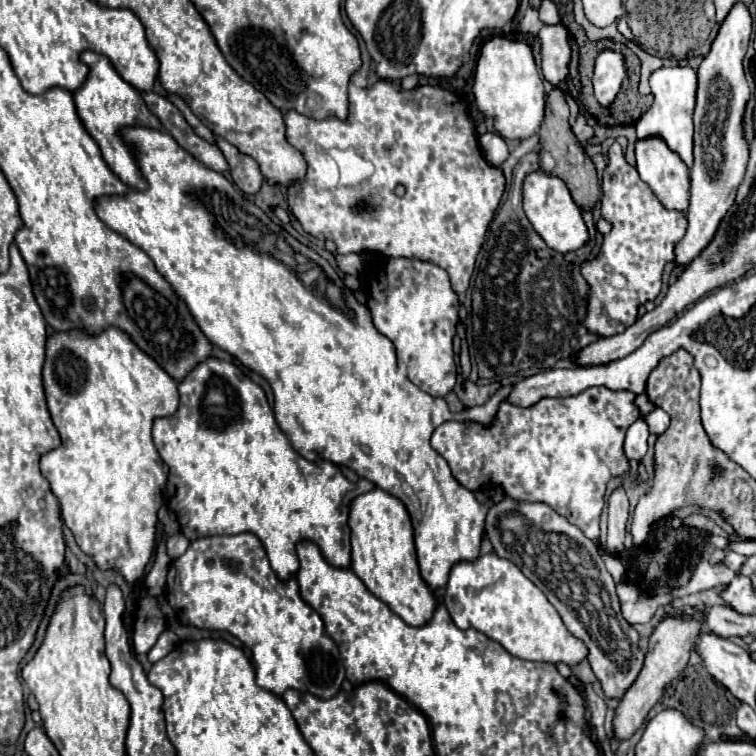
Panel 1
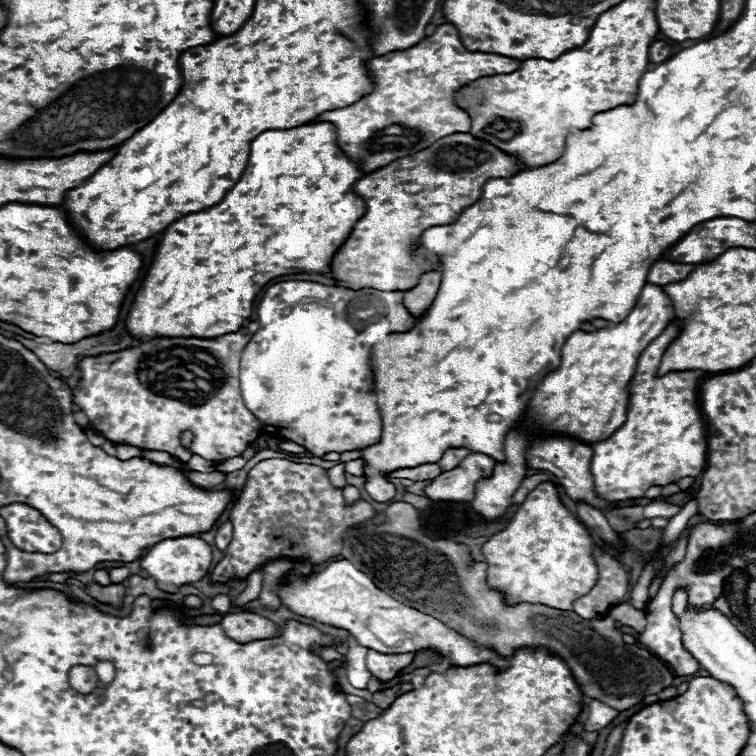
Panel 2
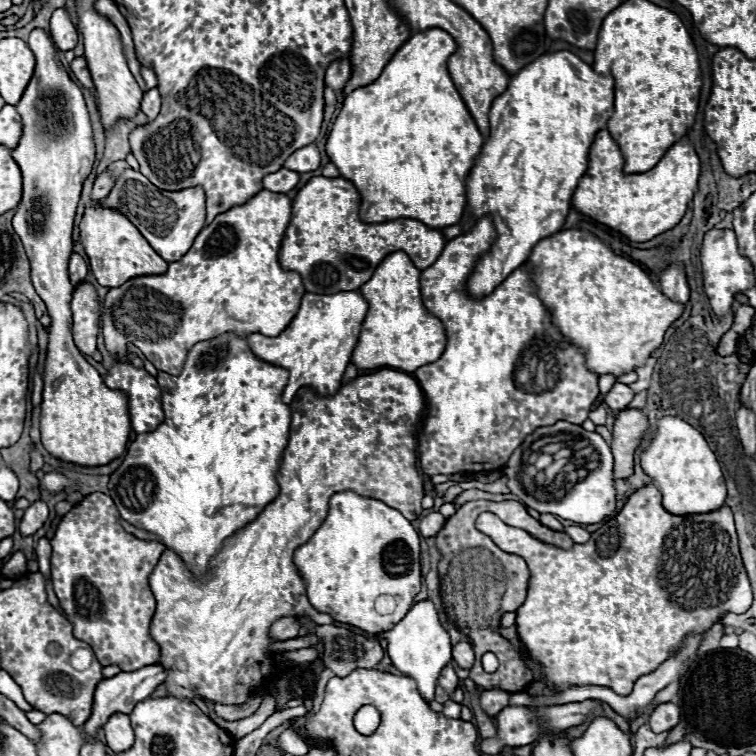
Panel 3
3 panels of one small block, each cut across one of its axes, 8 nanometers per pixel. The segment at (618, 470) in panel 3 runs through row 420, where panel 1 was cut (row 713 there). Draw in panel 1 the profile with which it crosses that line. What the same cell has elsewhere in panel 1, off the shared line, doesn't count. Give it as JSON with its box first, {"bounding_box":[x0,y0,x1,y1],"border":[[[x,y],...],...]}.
{"bounding_box":[614,612,704,740],"border":[[[698,612],[690,620],[666,616],[654,628],[654,632],[650,636],[646,658],[644,658],[644,666],[642,666],[636,682],[624,692],[624,696],[620,698],[620,704],[616,708],[616,714],[614,714],[614,738],[628,740],[640,728],[640,724],[648,716],[650,708],[660,700],[660,696],[664,692],[664,686],[668,682],[672,682],[674,678],[678,678],[678,674],[684,670],[684,666],[688,662],[688,656],[690,656],[690,650],[694,648],[694,640],[698,638],[698,628],[702,628],[702,624],[704,624],[702,612]]]}

